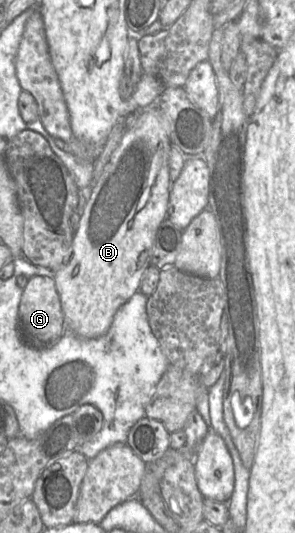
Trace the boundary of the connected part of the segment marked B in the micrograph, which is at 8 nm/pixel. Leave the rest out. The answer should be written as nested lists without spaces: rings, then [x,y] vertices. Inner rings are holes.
[[[148,107],[142,109],[139,112],[139,115],[134,124],[131,127],[128,127],[124,132],[118,147],[112,153],[111,158],[106,164],[102,174],[91,188],[91,194],[85,204],[84,212],[79,223],[79,228],[73,237],[72,254],[69,260],[54,272],[54,281],[57,292],[59,294],[61,308],[64,315],[65,329],[70,330],[79,337],[92,339],[104,335],[110,328],[117,310],[140,289],[142,275],[150,265],[151,247],[153,245],[156,231],[161,222],[167,218],[169,193],[172,184],[169,177],[170,146],[170,140],[166,135],[166,132],[161,124],[160,117],[155,108]]]

